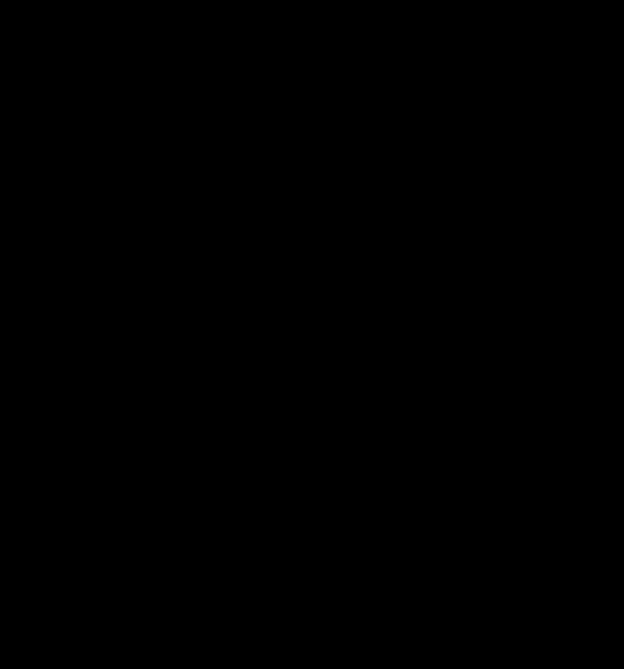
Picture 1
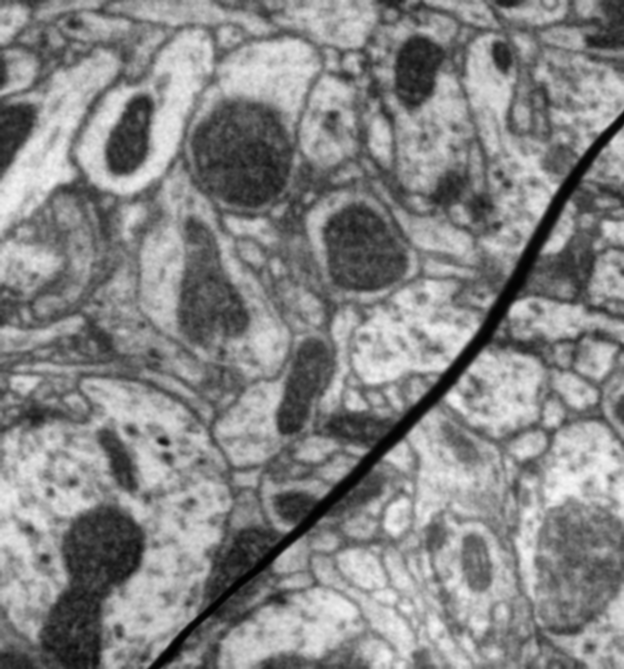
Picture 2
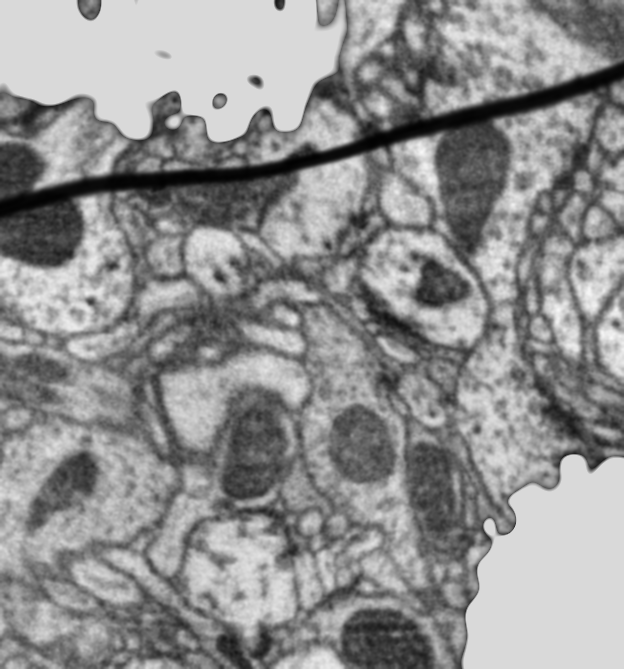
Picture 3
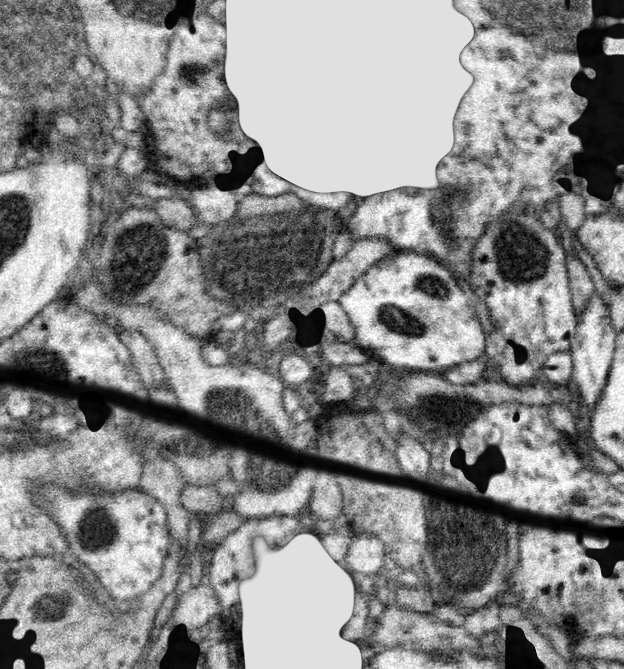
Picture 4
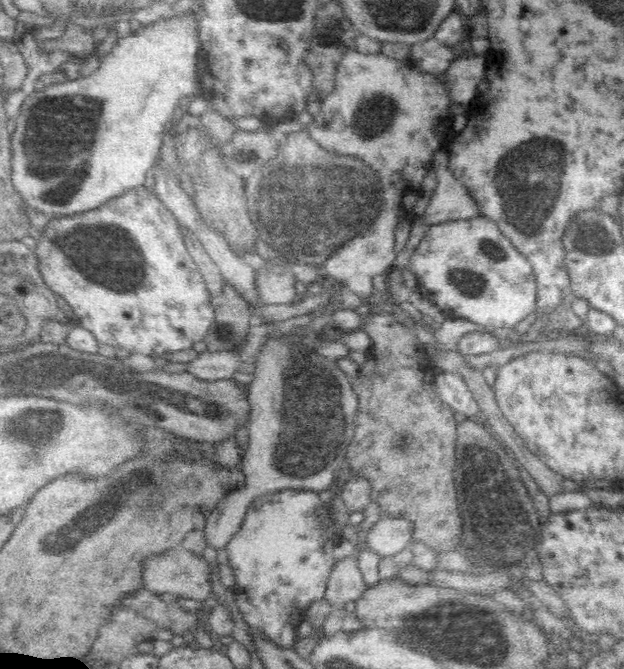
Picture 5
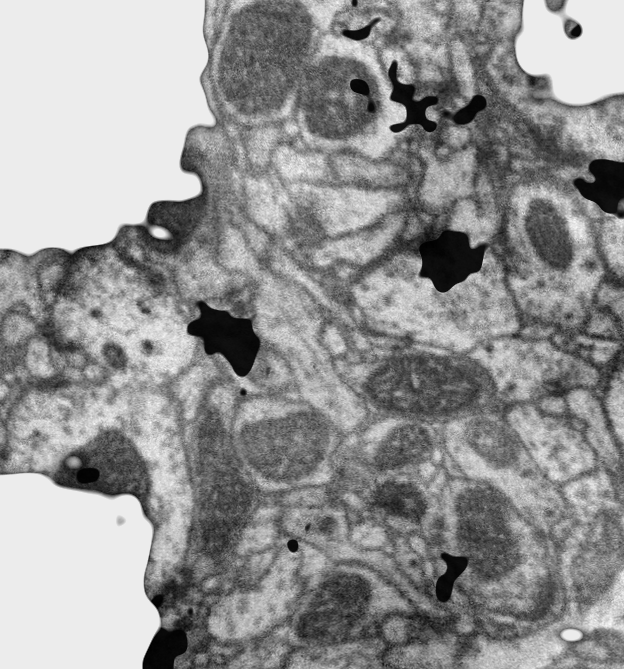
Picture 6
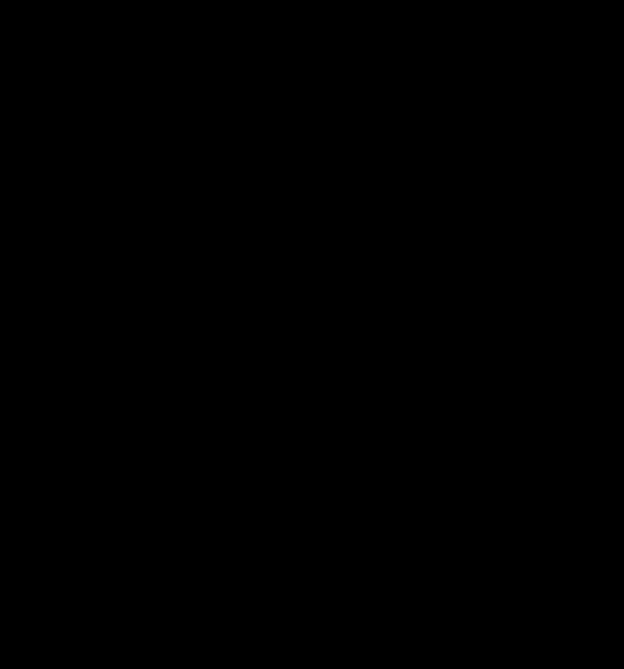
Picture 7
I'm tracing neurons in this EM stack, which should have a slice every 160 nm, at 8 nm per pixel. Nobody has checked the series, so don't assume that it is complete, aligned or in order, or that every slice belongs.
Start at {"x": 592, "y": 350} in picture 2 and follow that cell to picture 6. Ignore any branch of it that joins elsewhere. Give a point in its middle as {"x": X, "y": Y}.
{"x": 600, "y": 352}

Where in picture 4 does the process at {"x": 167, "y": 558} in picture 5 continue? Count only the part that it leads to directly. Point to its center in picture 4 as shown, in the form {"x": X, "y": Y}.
{"x": 197, "y": 606}

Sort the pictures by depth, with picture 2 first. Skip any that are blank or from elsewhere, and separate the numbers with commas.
2, 6, 4, 5, 3

